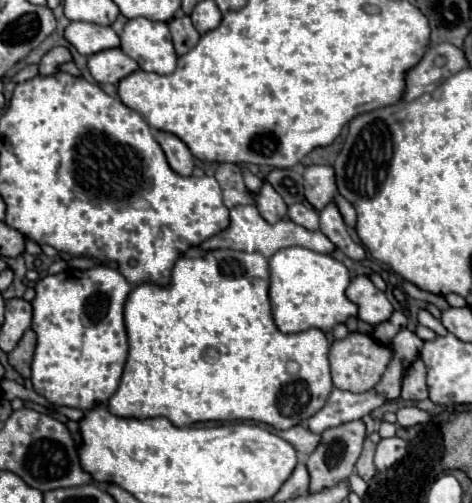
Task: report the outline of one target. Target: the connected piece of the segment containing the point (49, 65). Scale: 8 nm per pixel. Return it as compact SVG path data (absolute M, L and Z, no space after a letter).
M53 48L49 54L43 56L43 60L39 62L39 74L55 74L57 72L57 66L61 62L69 62L71 60L71 54L67 48Z

